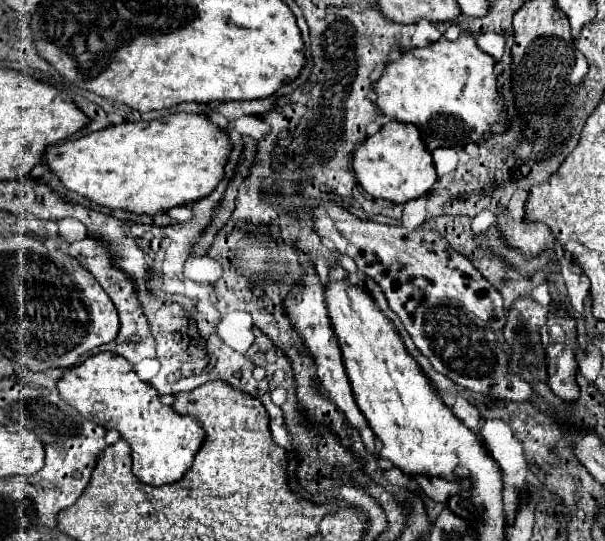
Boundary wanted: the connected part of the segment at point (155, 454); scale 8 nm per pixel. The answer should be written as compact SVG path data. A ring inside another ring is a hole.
M103 351L87 357L81 365L69 369L57 383L59 395L73 405L85 419L103 427L113 427L131 445L133 475L147 485L167 485L179 481L193 465L195 453L205 441L201 423L191 415L179 415L173 407L159 401L159 393L141 381L133 365L113 353Z

